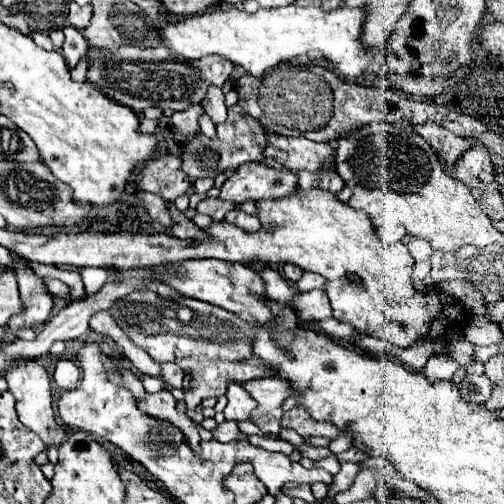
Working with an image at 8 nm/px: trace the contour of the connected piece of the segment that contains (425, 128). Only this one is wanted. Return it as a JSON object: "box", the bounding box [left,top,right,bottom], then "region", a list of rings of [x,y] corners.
{"box":[415,122,471,170],"region":[[[427,122],[423,126],[415,126],[415,132],[419,136],[423,136],[435,154],[439,154],[445,160],[445,166],[449,170],[453,170],[457,160],[459,160],[459,156],[467,148],[471,148],[471,140],[469,138],[461,138],[461,136],[445,130],[442,126],[433,124],[433,122]]]}

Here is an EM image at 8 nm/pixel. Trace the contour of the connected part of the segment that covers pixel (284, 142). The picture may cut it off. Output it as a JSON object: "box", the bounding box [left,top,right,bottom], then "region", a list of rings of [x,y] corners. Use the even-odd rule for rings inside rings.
{"box":[265,132,333,170],"region":[[[275,132],[267,134],[265,158],[273,158],[289,170],[297,168],[317,168],[321,160],[333,160],[333,148],[323,142],[307,140],[305,136],[279,136]]]}

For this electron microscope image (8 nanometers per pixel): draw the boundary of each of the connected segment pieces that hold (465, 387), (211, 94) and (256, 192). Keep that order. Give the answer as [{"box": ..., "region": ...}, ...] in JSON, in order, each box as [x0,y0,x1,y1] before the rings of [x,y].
[{"box":[457,374,491,404],"region":[[[469,374],[457,384],[457,388],[461,398],[473,404],[483,404],[491,396],[491,384],[485,374]]]},{"box":[201,86,227,124],"region":[[[209,86],[205,98],[201,100],[201,106],[211,116],[211,120],[215,124],[225,122],[225,118],[227,118],[227,106],[225,106],[225,98],[223,98],[223,90],[219,86]]]},{"box":[219,162,297,204],"region":[[[257,162],[239,166],[239,170],[225,180],[219,198],[241,204],[245,200],[263,200],[263,198],[281,198],[289,196],[297,188],[297,176],[289,170],[273,170]]]}]

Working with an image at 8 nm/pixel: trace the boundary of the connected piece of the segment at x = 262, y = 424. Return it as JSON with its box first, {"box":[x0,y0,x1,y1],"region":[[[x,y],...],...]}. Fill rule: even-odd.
{"box":[243,376,289,436],"region":[[[277,376],[257,378],[243,384],[249,396],[257,402],[257,408],[251,412],[251,422],[257,424],[263,434],[279,436],[279,420],[283,416],[281,404],[289,396],[289,388],[285,388],[285,380]]]}

